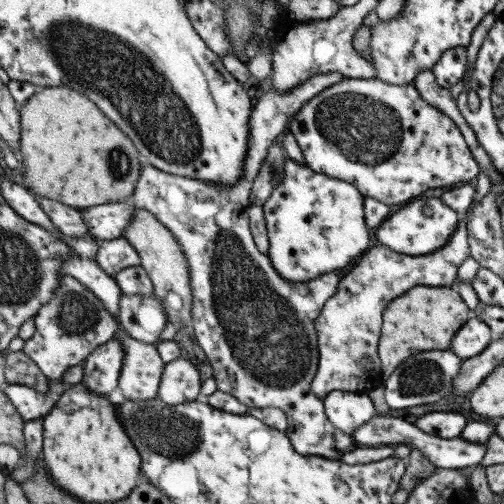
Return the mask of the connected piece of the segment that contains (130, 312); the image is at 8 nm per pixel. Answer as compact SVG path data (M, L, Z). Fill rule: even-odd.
M121 295L119 324L136 341L155 345L167 324L163 304L153 295Z

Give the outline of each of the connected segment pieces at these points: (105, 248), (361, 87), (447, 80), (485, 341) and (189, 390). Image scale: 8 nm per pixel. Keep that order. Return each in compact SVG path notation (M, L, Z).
M122 237L108 241L98 240L98 252L94 262L100 266L102 272L114 278L120 270L139 266L140 257L137 250Z
M376 77L367 79L344 78L339 83L325 88L320 94L313 96L308 102L305 102L301 106L301 109L296 112L294 116L290 117L287 131L295 136L298 146L303 152L305 164L314 172L327 174L329 177L339 178L341 181L349 182L351 185L354 185L365 198L372 198L378 202L382 202L386 207L392 210L398 209L414 199L424 197L426 190L432 193L432 188L442 188L442 186L450 186L450 184L458 184L458 182L466 184L468 180L476 178L480 171L479 164L472 156L471 150L463 134L460 132L460 129L456 126L456 123L451 118L448 118L448 115L444 114L441 110L428 104L428 102L420 96L413 84L402 86L388 84L387 82L378 80Z
M455 46L445 50L440 60L431 68L437 83L450 89L463 78L466 68L466 47Z
M474 316L462 325L452 340L452 353L462 360L482 353L492 342L492 330L482 318Z
M178 357L165 364L158 398L172 406L192 402L197 400L202 383L199 368L188 358Z

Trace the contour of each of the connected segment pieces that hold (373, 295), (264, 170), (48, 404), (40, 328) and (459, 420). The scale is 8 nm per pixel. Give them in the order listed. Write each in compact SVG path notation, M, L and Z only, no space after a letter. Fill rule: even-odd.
M468 216L459 218L454 236L442 250L413 257L375 244L353 266L341 272L336 292L328 298L314 321L319 363L311 389L318 398L323 400L333 390L370 392L382 384L378 342L383 312L395 298L416 286L452 287L455 284L458 268L471 256L466 232Z
M277 138L269 148L265 161L262 162L259 173L254 179L251 192L251 204L263 206L270 198L272 191L284 176L284 163L288 159L286 151L282 148L281 138Z
M6 383L3 391L25 421L43 418L52 410L56 402L52 394L40 394L33 388L24 387L23 384Z
M64 276L59 288L52 293L49 301L38 309L35 316L35 332L25 342L21 351L39 366L48 380L64 382L62 376L68 368L80 365L85 358L102 344L115 339L117 322L85 285L72 276Z
M432 411L418 417L416 425L426 434L436 435L443 439L461 436L468 424L466 416L456 411Z

